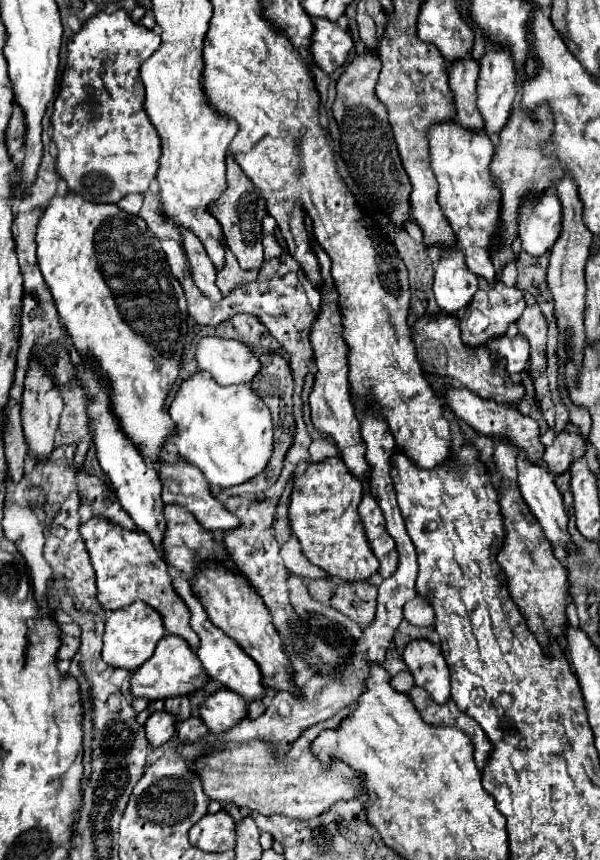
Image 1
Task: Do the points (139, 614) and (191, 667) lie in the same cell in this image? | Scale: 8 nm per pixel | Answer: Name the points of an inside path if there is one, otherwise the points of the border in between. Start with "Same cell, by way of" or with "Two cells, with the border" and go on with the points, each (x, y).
Two cells, with the border (131, 672), (134, 672), (138, 667), (141, 667), (148, 659), (150, 659), (150, 657), (152, 657), (156, 645), (167, 634)

